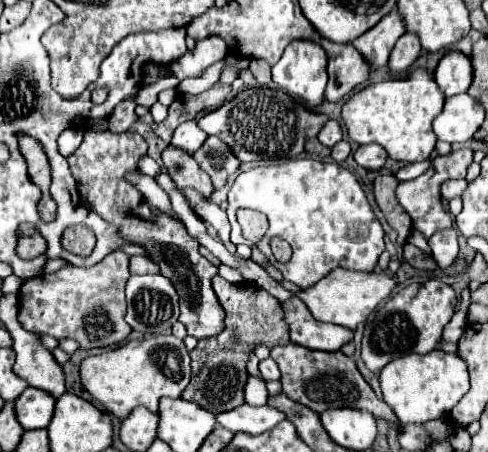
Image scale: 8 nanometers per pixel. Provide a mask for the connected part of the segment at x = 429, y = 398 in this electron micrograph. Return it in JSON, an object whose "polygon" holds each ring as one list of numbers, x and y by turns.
{"polygon":[[434,349,426,355,404,355,388,363,380,371,380,387,384,401,398,415,400,423,426,423,430,419,448,417,450,409,464,397,468,391,468,369,466,363,456,353,444,353]]}

